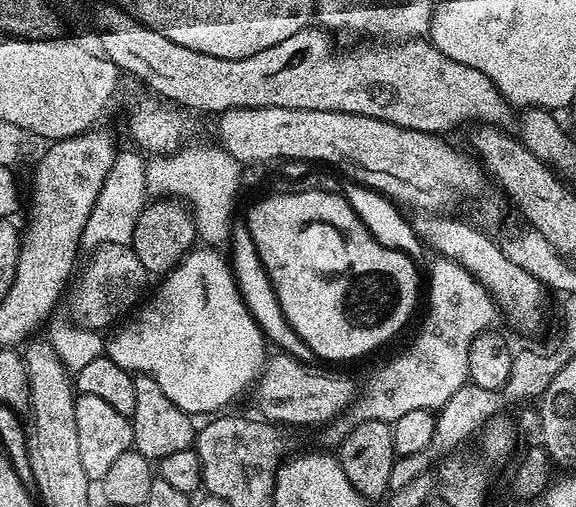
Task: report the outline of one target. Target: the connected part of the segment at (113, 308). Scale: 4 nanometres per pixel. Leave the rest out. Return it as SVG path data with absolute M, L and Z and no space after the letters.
M108 243L104 247L95 248L89 255L92 256L89 257L88 264L81 271L79 268L80 280L77 281L76 288L74 283L70 291L72 315L79 326L103 332L104 327L111 328L119 324L141 302L140 294L150 282L150 276L131 246L123 243Z

